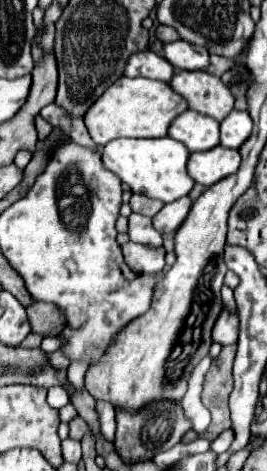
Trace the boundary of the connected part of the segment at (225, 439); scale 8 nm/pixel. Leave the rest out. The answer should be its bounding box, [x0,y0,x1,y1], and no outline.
[210,430,234,454]

